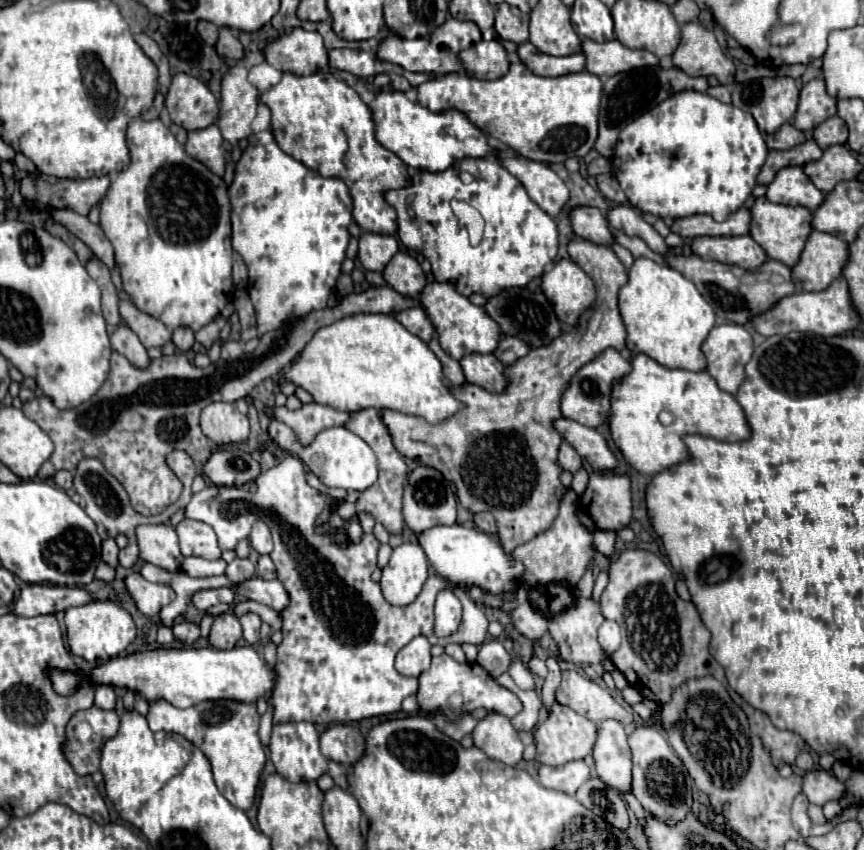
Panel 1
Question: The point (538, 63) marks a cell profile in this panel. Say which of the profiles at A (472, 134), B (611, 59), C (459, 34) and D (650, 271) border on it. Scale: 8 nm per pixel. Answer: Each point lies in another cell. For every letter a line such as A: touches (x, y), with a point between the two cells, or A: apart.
A: apart
B: touches (585, 59)
C: apart
D: apart

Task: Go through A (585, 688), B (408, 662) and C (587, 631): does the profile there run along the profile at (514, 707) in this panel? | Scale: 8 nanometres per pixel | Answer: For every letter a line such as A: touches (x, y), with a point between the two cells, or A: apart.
A: apart
B: touches (427, 667)
C: apart

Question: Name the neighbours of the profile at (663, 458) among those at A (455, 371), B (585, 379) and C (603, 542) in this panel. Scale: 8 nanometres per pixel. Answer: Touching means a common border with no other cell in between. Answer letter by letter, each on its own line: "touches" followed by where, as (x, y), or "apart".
A: apart
B: touches (612, 390)
C: apart

